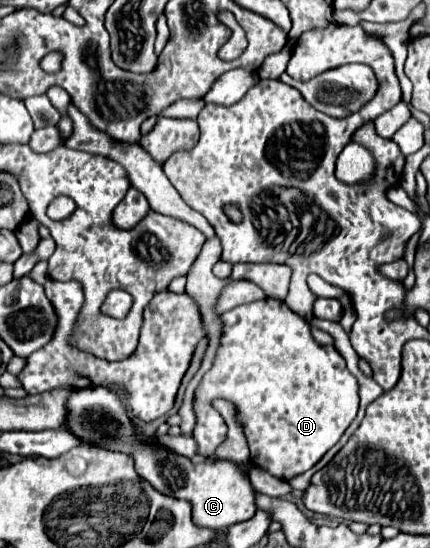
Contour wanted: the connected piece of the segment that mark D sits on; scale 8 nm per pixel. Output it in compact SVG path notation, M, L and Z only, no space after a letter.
M267 297L221 315L221 339L215 361L203 375L193 397L193 413L197 419L193 439L197 441L197 455L203 457L211 457L227 437L225 421L211 405L217 397L235 403L251 449L251 463L287 481L311 469L341 439L359 409L359 381L349 373L345 359L335 347L323 347L313 339L311 327L301 315L293 313L285 301Z

